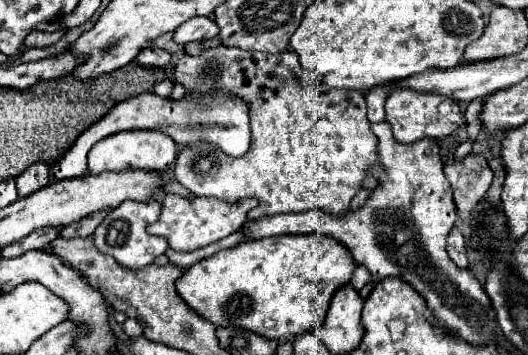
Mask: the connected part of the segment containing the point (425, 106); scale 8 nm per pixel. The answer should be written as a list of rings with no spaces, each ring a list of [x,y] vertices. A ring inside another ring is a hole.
[[[398,87],[398,89],[392,89],[386,99],[386,121],[392,125],[392,133],[400,143],[414,143],[424,137],[444,139],[452,135],[464,123],[464,117],[458,101],[454,99],[448,99],[438,93],[420,93],[420,91]],[[446,103],[448,103],[448,113],[444,113],[442,109],[442,105]]]

